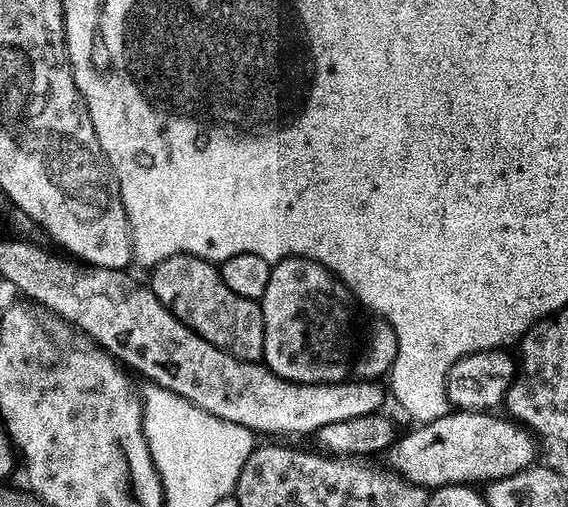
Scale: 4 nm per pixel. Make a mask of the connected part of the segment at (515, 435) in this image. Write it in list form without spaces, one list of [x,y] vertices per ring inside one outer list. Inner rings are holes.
[[[449,410],[434,421],[413,426],[413,431],[405,435],[403,432],[386,452],[387,466],[406,481],[425,489],[487,485],[525,471],[537,462],[537,440],[527,427],[503,418],[487,411]]]

